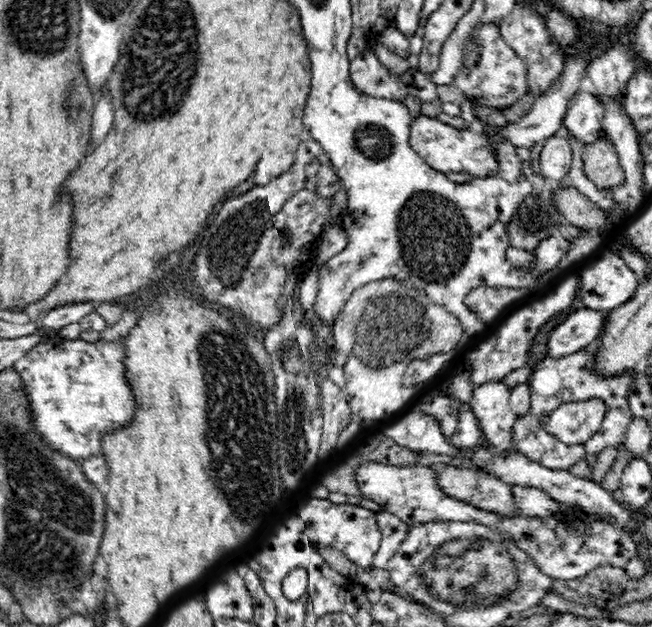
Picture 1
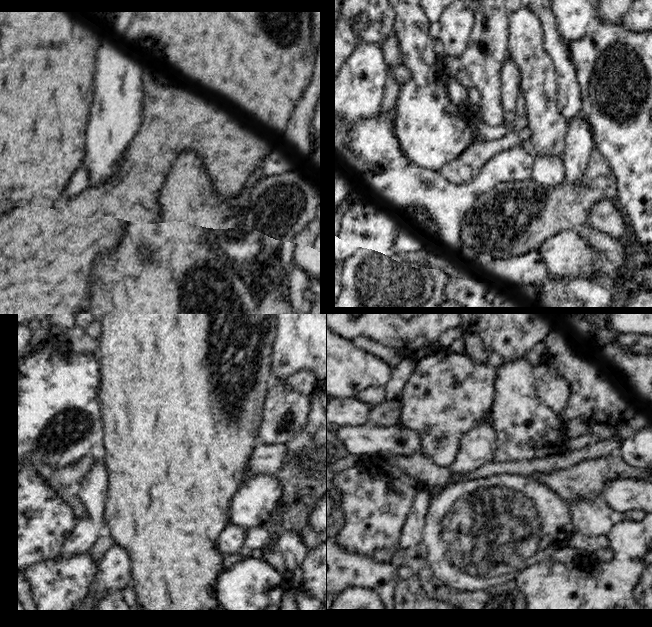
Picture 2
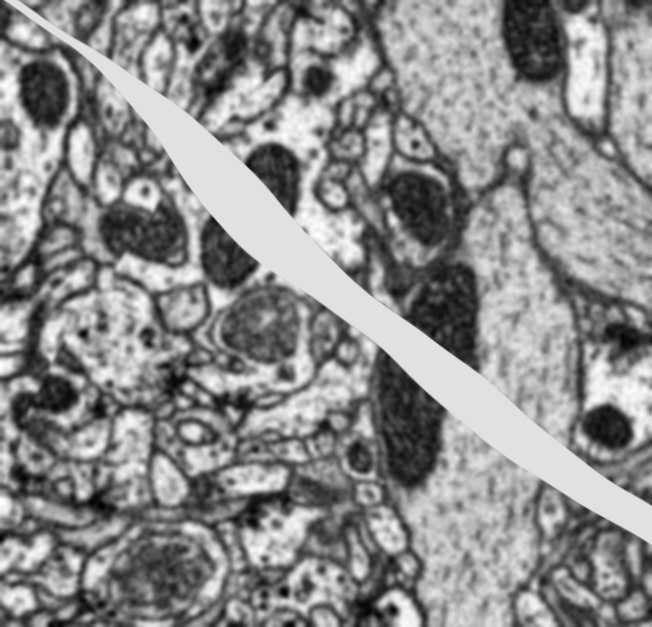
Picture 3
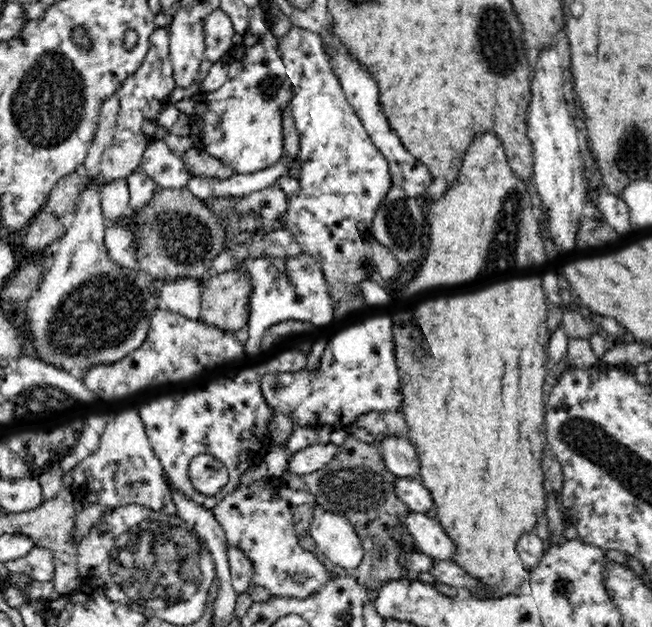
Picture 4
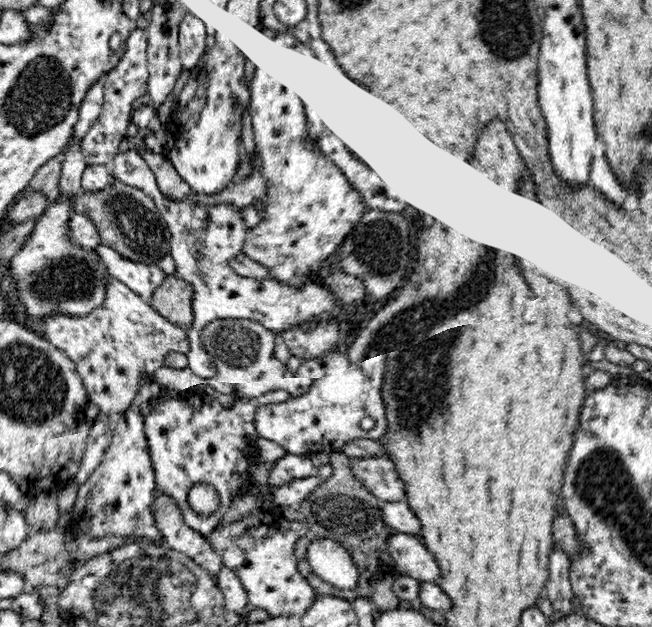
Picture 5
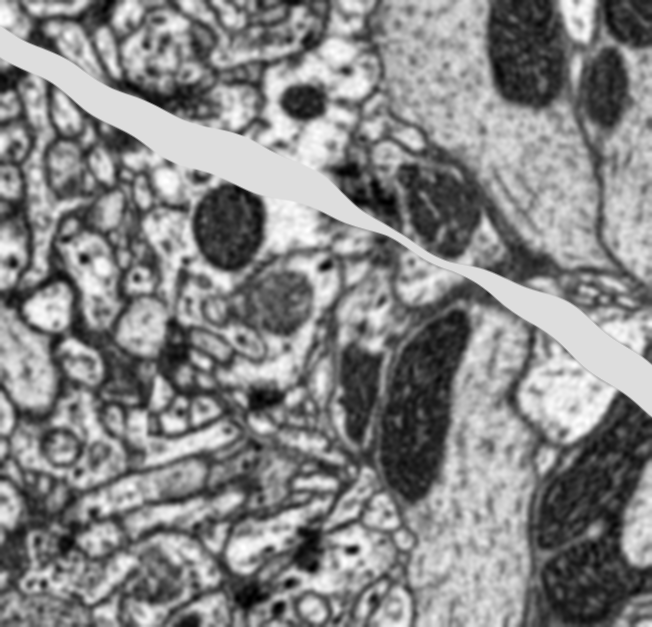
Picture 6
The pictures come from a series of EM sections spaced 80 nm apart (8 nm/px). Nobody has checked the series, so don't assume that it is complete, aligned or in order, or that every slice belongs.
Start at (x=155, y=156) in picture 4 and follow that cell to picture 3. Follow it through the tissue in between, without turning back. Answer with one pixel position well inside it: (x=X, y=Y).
(x=269, y=180)

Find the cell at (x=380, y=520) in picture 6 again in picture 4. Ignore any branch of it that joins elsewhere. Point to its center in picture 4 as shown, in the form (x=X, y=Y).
(x=431, y=538)

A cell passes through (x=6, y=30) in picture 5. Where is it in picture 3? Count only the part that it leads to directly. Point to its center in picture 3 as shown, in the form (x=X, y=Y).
(x=23, y=29)

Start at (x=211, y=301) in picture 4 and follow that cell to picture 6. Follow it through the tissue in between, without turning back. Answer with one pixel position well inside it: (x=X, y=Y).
(x=144, y=332)

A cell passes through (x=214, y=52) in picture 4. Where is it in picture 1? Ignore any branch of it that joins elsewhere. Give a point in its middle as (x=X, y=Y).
(x=439, y=24)

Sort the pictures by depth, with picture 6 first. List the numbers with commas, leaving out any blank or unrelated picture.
6, 1, 3, 2, 5, 4

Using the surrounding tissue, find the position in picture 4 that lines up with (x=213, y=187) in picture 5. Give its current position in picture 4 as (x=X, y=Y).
(x=255, y=167)

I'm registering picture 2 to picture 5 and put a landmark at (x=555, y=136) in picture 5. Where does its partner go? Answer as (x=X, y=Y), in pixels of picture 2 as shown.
(x=125, y=154)

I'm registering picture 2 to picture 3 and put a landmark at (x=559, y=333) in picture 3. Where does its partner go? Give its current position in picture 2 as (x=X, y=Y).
(x=122, y=333)

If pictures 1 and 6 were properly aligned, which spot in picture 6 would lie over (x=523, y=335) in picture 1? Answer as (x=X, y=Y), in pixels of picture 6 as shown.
(x=118, y=365)

